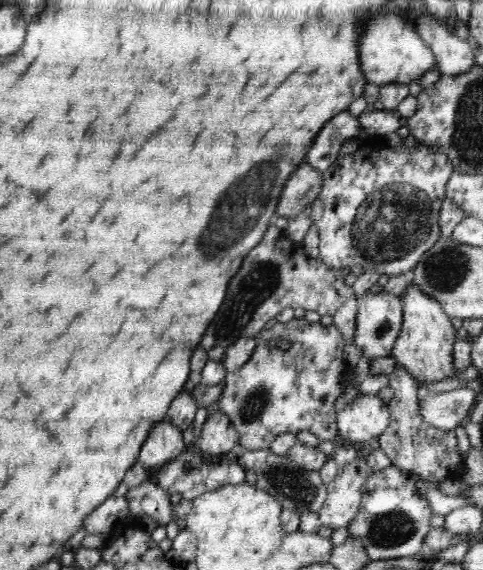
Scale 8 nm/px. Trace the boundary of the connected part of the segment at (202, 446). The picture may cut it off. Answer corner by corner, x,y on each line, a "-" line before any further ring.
221,411
208,416
201,432
197,448
208,458
220,457
239,443
239,436
234,424

